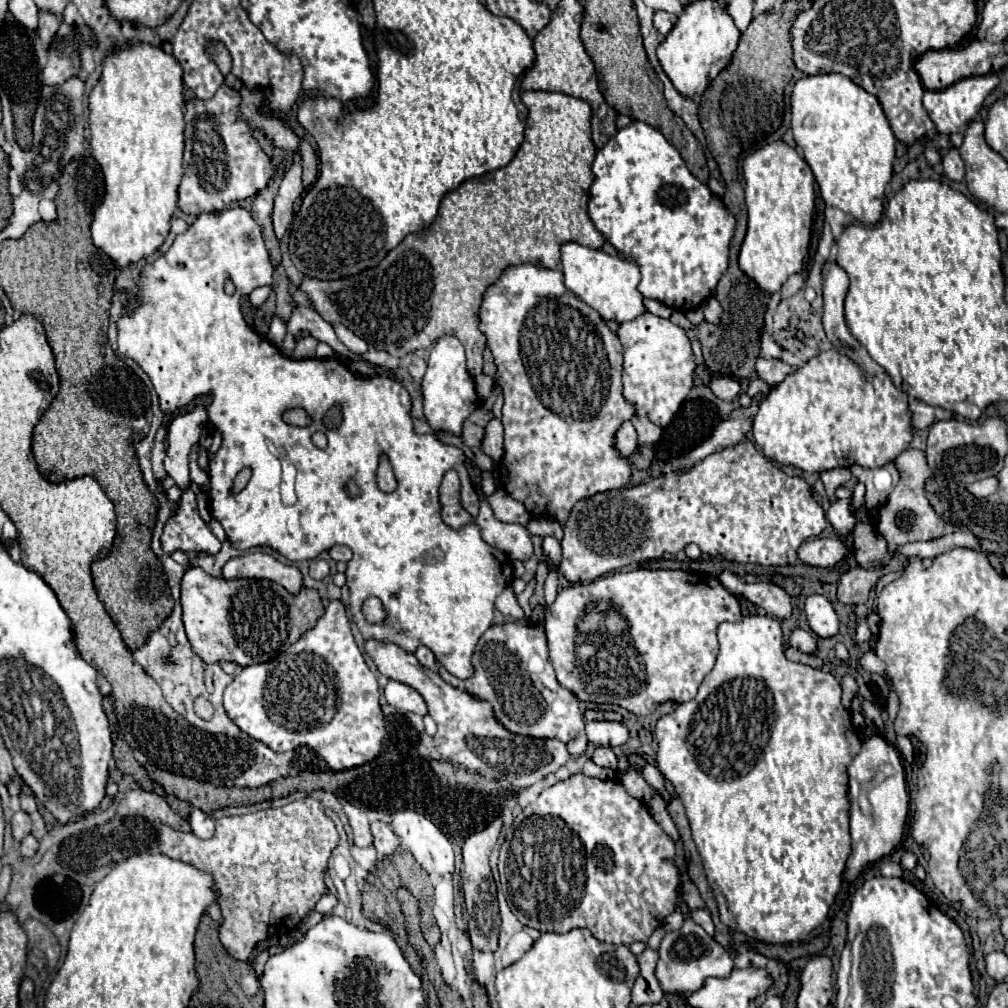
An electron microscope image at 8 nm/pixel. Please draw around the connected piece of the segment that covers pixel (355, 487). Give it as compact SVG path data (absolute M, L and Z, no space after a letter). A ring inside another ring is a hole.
M234 206L234 208L228 208L228 210L222 210L222 212L208 212L208 214L200 214L194 224L190 224L190 228L184 232L184 234L178 234L174 244L170 246L170 250L166 254L162 254L158 260L146 264L142 270L140 270L140 278L138 278L138 290L132 294L132 298L128 300L128 306L132 310L124 312L116 326L118 326L118 334L116 334L116 342L118 342L118 354L134 360L152 380L154 384L154 390L158 394L158 402L161 410L170 416L172 416L179 408L185 404L190 404L190 396L210 396L212 398L212 406L208 406L208 422L214 430L218 430L222 434L222 444L220 444L220 450L210 458L210 510L212 510L212 516L220 520L220 524L224 526L226 530L226 536L228 540L232 542L232 546L236 550L250 550L254 546L270 546L272 550L276 550L278 554L286 556L288 560L292 562L300 562L304 558L316 558L320 552L332 548L334 544L344 544L352 550L351 561L347 565L345 572L346 586L350 588L350 610L352 610L352 616L354 616L354 622L358 626L358 630L362 632L364 640L378 640L382 644L386 642L392 642L392 644L398 644L400 648L404 648L406 652L416 652L418 646L428 646L436 660L456 678L470 678L474 676L474 666L472 666L472 656L474 656L474 650L476 650L476 644L480 640L480 636L492 626L492 618L494 618L494 600L496 596L510 584L512 580L512 562L508 560L506 554L502 552L496 552L492 546L488 546L482 536L480 536L480 528L476 524L466 524L462 526L460 530L454 530L450 526L446 526L446 522L442 520L442 504L440 504L440 482L442 482L442 476L448 472L448 470L456 470L458 476L460 476L460 504L462 508L472 516L476 518L478 516L478 494L470 482L470 476L466 472L466 466L464 466L464 452L452 444L442 444L434 434L416 434L414 432L414 422L412 422L412 416L410 416L410 394L406 392L406 388L402 388L398 382L390 380L390 378L358 378L354 376L346 366L342 366L340 362L332 360L332 358L326 358L326 360L318 360L318 358L310 358L310 360L292 360L288 356L284 356L272 342L268 342L264 336L256 334L244 320L242 312L240 312L240 298L242 296L248 296L252 290L260 288L260 286L272 286L272 274L274 274L274 268L270 264L270 256L268 256L268 250L264 246L264 240L262 240L262 228L254 222L252 214L246 210L246 208L240 208L240 206ZM226 280L232 280L234 286L236 286L236 294L234 296L226 296L224 292L224 282ZM340 404L342 406L342 422L338 428L328 428L324 426L324 416L326 412ZM288 408L302 408L306 410L306 414L310 416L310 424L308 426L292 426L292 424L286 424L282 414L288 410ZM316 430L322 430L326 432L326 438L328 438L328 448L326 450L318 450L314 444L312 444L312 434ZM386 456L388 462L392 464L394 468L394 474L396 474L396 480L398 480L398 488L390 494L382 492L378 486L376 486L376 466L380 464L380 458ZM242 468L250 468L252 470L251 478L246 485L246 488L240 492L240 494L230 494L232 490L232 480L234 476L242 470ZM282 468L294 468L298 470L298 476L296 476L296 494L298 494L298 504L292 506L292 508L284 508L284 502L282 502ZM368 596L378 596L386 608L386 614L388 614L388 620L384 624L368 624L364 620L364 616L360 614L360 604L368 598Z

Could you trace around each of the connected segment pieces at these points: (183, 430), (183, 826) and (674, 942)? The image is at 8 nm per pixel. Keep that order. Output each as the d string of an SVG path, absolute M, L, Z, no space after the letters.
M194 408L188 414L176 416L168 426L168 448L164 466L168 476L172 476L182 490L190 488L188 454L190 448L196 444L196 438L200 438L204 424L206 424L206 410Z
M142 788L128 790L124 794L124 798L118 802L116 816L122 816L122 818L138 816L138 818L146 818L152 822L168 824L180 832L190 832L188 822L182 820L176 812L172 812L172 808L166 804L164 798L160 798L154 792L146 792Z
M680 898L680 910L684 914L684 926L678 932L668 932L660 944L660 960L656 966L656 976L666 992L696 992L702 988L706 978L726 978L730 976L734 962L728 950L718 944L710 934L706 934L694 920L690 918L682 898Z

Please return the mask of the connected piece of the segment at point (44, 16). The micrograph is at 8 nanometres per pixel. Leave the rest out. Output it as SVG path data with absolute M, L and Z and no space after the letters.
M40 12L38 36L40 36L40 42L42 42L42 48L44 48L44 50L48 50L48 48L50 48L52 38L56 36L60 22L62 22L62 20L60 20L60 18L56 18L54 14L50 14L50 12Z

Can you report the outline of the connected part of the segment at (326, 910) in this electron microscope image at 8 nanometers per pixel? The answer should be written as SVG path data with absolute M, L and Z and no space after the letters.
M326 894L326 896L322 896L320 902L316 904L316 912L320 912L320 914L330 914L336 904L338 904L336 896L334 896L334 894Z

